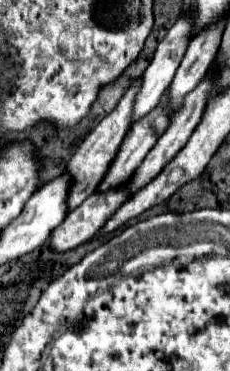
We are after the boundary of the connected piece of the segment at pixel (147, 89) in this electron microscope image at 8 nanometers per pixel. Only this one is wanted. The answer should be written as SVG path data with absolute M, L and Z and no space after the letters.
M178 16L176 24L168 30L168 34L160 40L154 58L150 66L144 72L140 92L134 100L134 110L132 110L132 124L150 114L154 106L158 106L162 94L168 90L178 62L182 62L186 46L188 46L188 34L192 30L190 20L186 16Z

